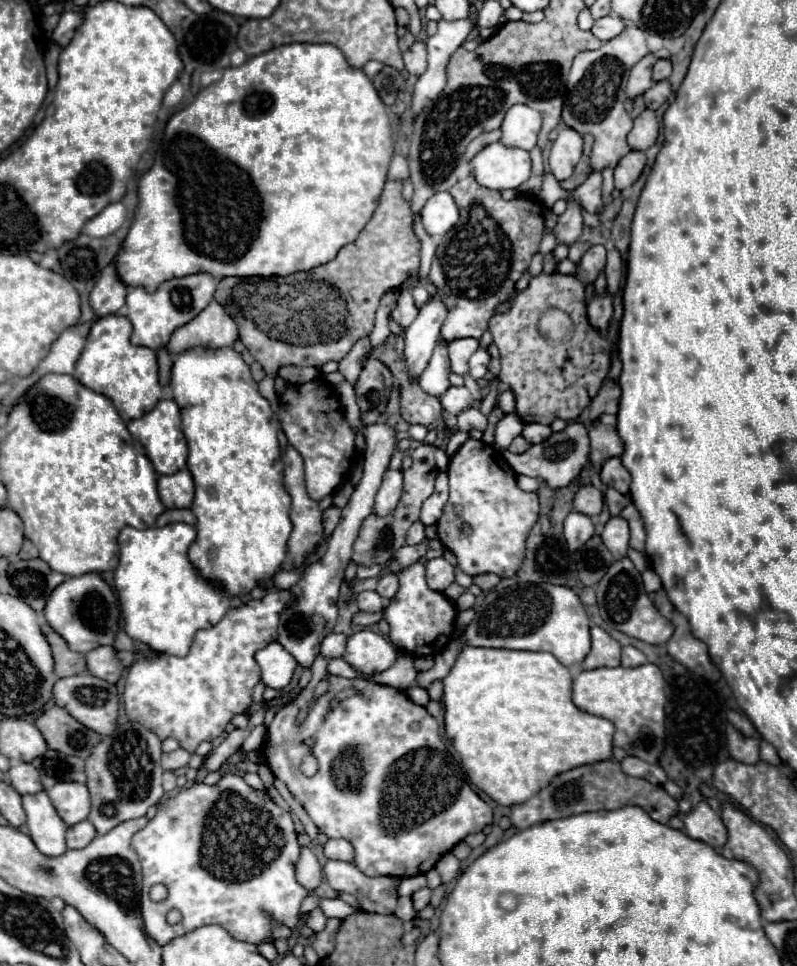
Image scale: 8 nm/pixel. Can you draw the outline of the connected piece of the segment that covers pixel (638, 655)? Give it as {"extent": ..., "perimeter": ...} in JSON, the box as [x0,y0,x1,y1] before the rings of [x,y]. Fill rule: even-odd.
{"extent":[622,647,648,667],"perimeter":[[[622,647],[622,667],[640,667],[648,663],[646,655],[636,647]]]}

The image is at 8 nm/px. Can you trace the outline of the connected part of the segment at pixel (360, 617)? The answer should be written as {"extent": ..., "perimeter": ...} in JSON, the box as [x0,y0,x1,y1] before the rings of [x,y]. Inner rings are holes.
{"extent":[352,611,384,627],"perimeter":[[[358,611],[358,613],[354,615],[354,621],[352,621],[352,623],[366,627],[366,625],[378,623],[382,617],[384,617],[384,611],[376,611],[376,613],[362,613],[362,611]]]}

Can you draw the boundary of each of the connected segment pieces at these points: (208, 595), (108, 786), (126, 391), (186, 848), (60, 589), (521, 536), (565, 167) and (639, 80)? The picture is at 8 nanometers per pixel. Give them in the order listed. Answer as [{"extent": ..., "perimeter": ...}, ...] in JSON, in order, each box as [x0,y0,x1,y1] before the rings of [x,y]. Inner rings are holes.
[{"extent":[114,523,230,657],"perimeter":[[[174,523],[166,527],[148,527],[148,529],[134,529],[124,527],[118,535],[118,549],[120,549],[120,563],[114,571],[114,587],[118,593],[118,601],[124,615],[124,631],[140,643],[150,645],[156,651],[164,651],[176,657],[186,657],[194,639],[194,633],[200,629],[208,629],[216,625],[224,613],[230,609],[230,595],[220,591],[218,587],[210,585],[208,581],[200,579],[196,569],[188,561],[188,547],[196,539],[196,531],[192,525]]]},{"extent":[86,723,164,835],"perimeter":[[[136,723],[120,725],[114,731],[114,735],[104,737],[104,741],[98,743],[98,747],[94,747],[90,759],[86,759],[88,775],[86,785],[92,795],[92,811],[88,821],[94,823],[100,835],[114,829],[118,823],[144,817],[152,805],[160,803],[160,799],[164,797],[162,791],[164,769],[160,765],[160,757],[162,757],[160,739],[152,731],[146,731]],[[106,803],[114,807],[112,815],[106,815],[102,811]]]},{"extent":[74,315,162,421],"perimeter":[[[120,315],[100,317],[86,339],[84,351],[76,363],[74,379],[92,391],[106,395],[118,409],[124,421],[132,421],[152,411],[162,399],[162,387],[158,383],[158,361],[156,351],[148,347],[136,347],[130,343],[132,323]]]},{"extent":[132,775,308,945],"perimeter":[[[224,775],[216,785],[192,785],[190,789],[180,789],[174,797],[166,799],[156,817],[138,831],[132,839],[134,851],[142,863],[142,917],[146,933],[160,945],[172,941],[186,931],[196,927],[220,923],[224,925],[238,941],[246,943],[266,943],[272,935],[272,925],[268,915],[274,921],[294,929],[300,919],[300,905],[308,897],[308,889],[296,881],[296,861],[300,857],[298,835],[294,831],[294,821],[290,813],[282,811],[266,793],[262,791],[240,791],[244,781],[232,781],[232,775]],[[164,883],[168,887],[168,899],[164,903],[154,903],[148,897],[152,885]],[[170,907],[176,907],[182,913],[178,925],[166,921]]]},{"extent":[44,573,118,653],"perimeter":[[[98,573],[82,575],[82,577],[68,577],[62,585],[58,585],[46,603],[44,611],[46,621],[50,627],[60,633],[72,651],[88,653],[100,645],[112,645],[116,631],[118,631],[118,601],[112,589]]]},{"extent":[436,437,538,579],"perimeter":[[[472,437],[450,459],[448,477],[450,477],[450,499],[444,507],[444,513],[442,513],[440,521],[436,523],[438,537],[440,537],[442,545],[446,545],[456,555],[458,567],[470,577],[484,575],[484,573],[494,573],[502,579],[512,577],[516,573],[516,569],[520,567],[520,561],[524,557],[526,537],[528,537],[532,525],[538,519],[538,495],[518,489],[516,473],[504,461],[502,453],[496,451],[492,445],[488,445],[484,441],[476,441]],[[456,507],[460,507],[462,513],[456,513]],[[462,521],[472,527],[472,535],[460,533]]]},{"extent":[548,123,584,181],"perimeter":[[[562,123],[558,129],[558,137],[552,143],[550,157],[548,157],[550,171],[554,173],[558,181],[564,181],[572,175],[576,163],[582,157],[582,147],[584,147],[584,137],[572,127]]]},{"extent":[626,55,656,111],"perimeter":[[[646,55],[644,59],[640,59],[632,71],[630,71],[630,79],[628,79],[628,85],[626,85],[626,109],[630,111],[632,109],[632,103],[638,95],[646,93],[650,87],[652,87],[652,67],[656,63],[656,57],[652,55]]]}]

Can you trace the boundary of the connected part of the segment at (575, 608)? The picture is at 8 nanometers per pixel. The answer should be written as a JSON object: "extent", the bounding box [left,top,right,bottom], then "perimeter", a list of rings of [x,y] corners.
{"extent":[418,583,590,687],"perimeter":[[[520,583],[498,591],[490,591],[484,597],[484,603],[476,609],[476,617],[456,641],[450,641],[442,653],[436,655],[432,669],[418,675],[418,687],[428,687],[434,679],[444,679],[452,665],[456,663],[462,647],[494,647],[494,649],[518,649],[518,651],[548,651],[564,667],[578,667],[584,657],[590,653],[590,621],[586,609],[578,595],[560,585],[550,583]]]}

